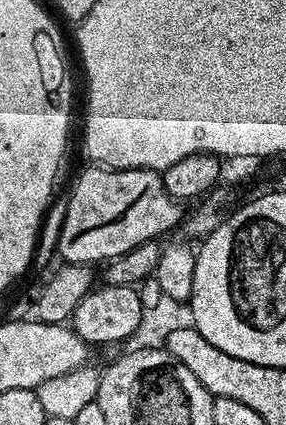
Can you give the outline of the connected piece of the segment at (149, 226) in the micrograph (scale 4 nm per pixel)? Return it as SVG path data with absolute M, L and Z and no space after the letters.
M90 166L78 176L74 189L70 192L70 201L66 204L66 217L62 220L62 233L58 236L58 252L68 264L101 265L125 256L136 246L157 241L157 236L170 232L184 220L183 205L173 200L164 190L164 182L159 173L151 168L107 168Z

